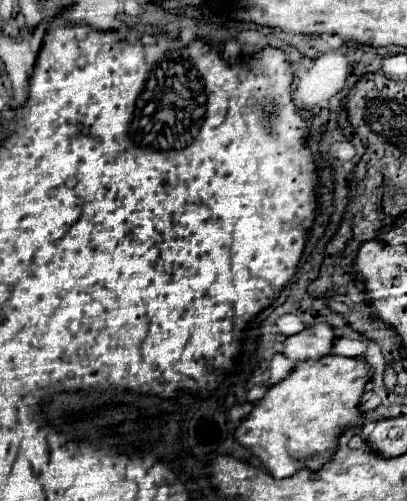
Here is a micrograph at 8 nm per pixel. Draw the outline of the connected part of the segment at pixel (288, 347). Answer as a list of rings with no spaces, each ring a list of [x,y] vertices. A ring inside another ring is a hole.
[[[317,323],[313,327],[305,327],[301,333],[289,335],[283,339],[283,355],[291,361],[297,359],[319,359],[329,355],[331,345],[335,341],[333,327],[327,323]]]

